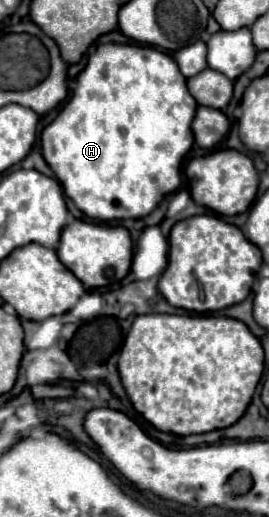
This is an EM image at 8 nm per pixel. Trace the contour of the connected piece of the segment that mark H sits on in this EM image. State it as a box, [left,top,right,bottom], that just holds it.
[42,43,198,221]

